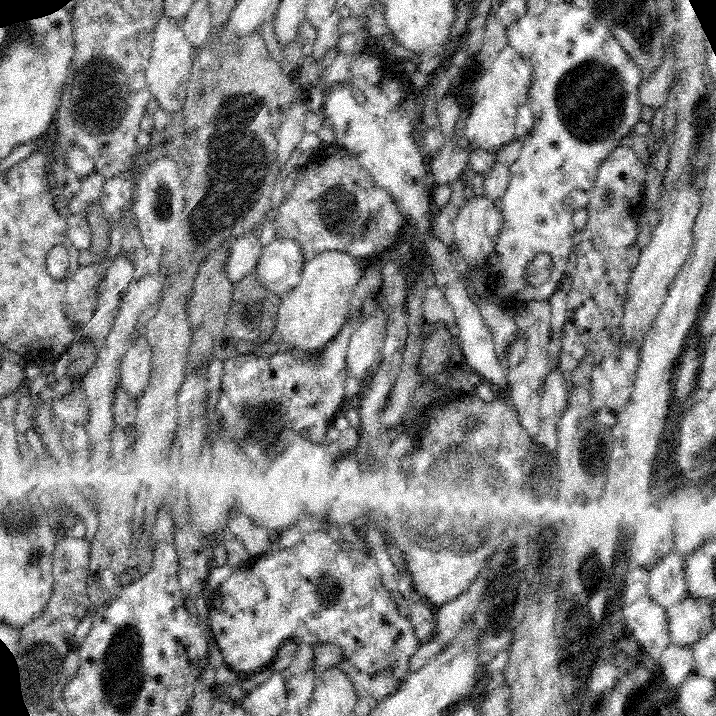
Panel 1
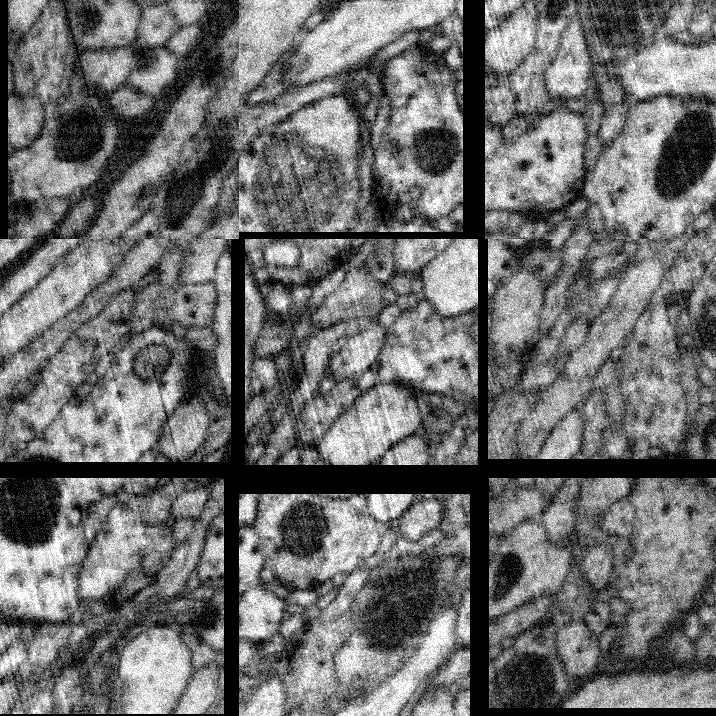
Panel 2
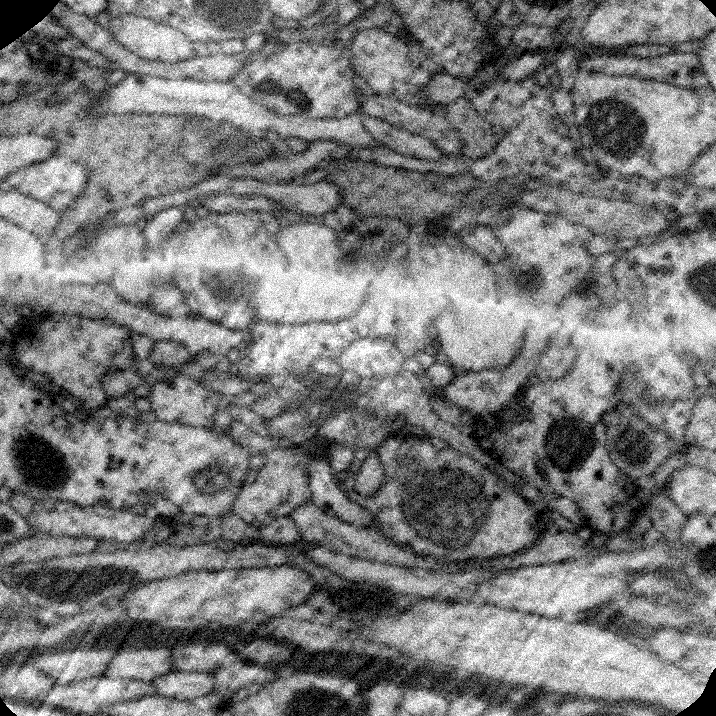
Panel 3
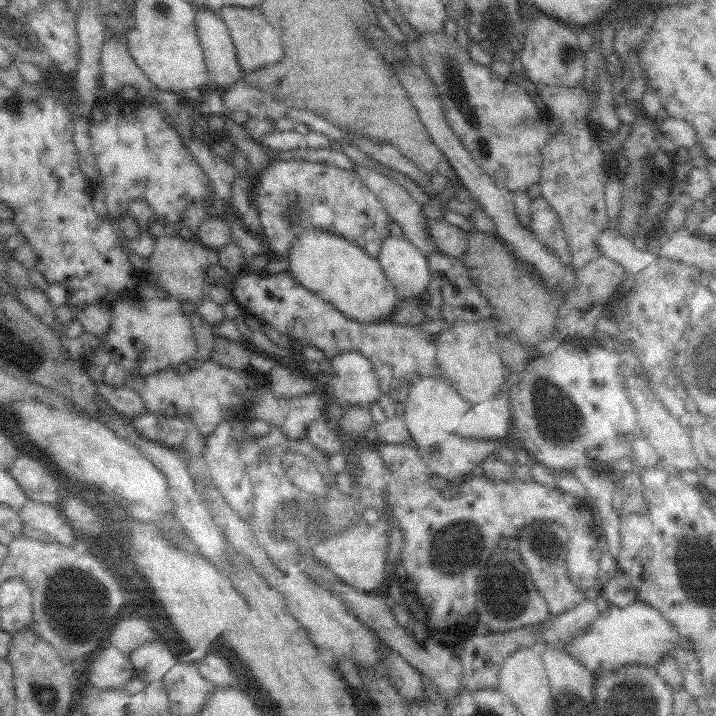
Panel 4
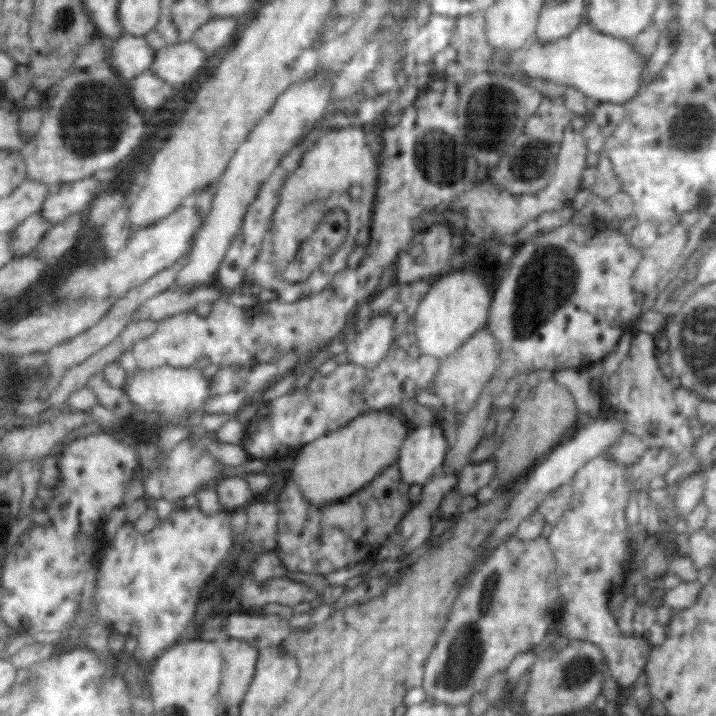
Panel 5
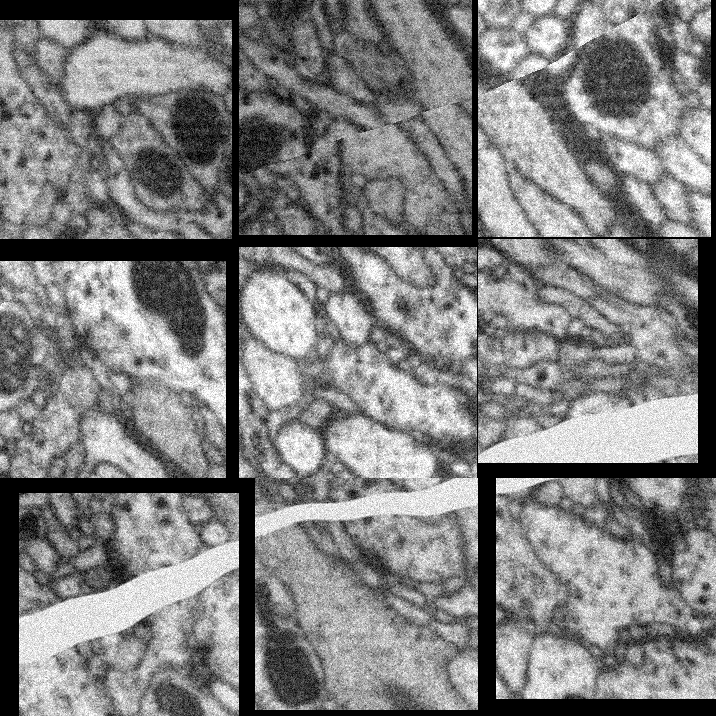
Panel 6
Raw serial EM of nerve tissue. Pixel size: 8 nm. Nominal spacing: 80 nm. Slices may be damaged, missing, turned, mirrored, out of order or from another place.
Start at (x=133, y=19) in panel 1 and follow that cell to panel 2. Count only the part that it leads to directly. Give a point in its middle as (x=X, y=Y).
(x=513, y=696)

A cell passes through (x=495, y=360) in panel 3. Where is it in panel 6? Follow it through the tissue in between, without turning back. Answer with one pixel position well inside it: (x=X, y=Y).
(x=278, y=315)

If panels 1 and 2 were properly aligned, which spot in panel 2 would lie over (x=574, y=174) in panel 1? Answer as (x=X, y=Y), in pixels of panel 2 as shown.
(x=74, y=436)

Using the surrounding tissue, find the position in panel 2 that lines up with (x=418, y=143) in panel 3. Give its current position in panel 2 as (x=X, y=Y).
(x=565, y=448)

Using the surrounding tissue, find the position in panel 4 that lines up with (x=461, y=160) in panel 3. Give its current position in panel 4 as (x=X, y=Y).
(x=562, y=302)

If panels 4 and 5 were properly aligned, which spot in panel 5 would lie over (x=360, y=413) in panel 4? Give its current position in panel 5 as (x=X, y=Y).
(x=371, y=313)

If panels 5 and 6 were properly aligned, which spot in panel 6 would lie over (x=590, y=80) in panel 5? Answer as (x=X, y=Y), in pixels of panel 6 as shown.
(x=98, y=89)

